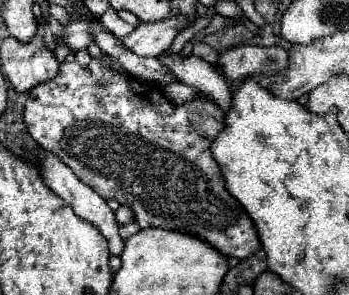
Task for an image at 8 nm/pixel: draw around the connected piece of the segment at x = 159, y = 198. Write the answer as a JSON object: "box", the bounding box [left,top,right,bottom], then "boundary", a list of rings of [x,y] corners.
{"box":[25,57,261,259],"boundary":[[[99,57],[99,59],[91,59],[91,63],[83,69],[77,61],[73,63],[61,63],[59,67],[59,73],[55,79],[51,81],[45,81],[45,83],[39,83],[37,87],[33,87],[29,91],[29,99],[25,103],[25,125],[27,125],[27,131],[31,133],[31,137],[47,151],[55,153],[67,167],[71,167],[71,171],[79,177],[79,181],[83,181],[85,185],[89,185],[95,193],[99,193],[103,199],[115,199],[119,201],[121,205],[129,207],[135,215],[135,221],[141,229],[147,229],[147,227],[161,227],[161,229],[169,229],[169,231],[181,231],[181,233],[187,233],[187,235],[193,235],[193,237],[199,237],[201,241],[207,241],[211,247],[215,247],[221,255],[225,257],[237,257],[237,259],[243,259],[243,257],[249,257],[251,253],[259,251],[261,247],[261,241],[259,241],[259,235],[257,235],[257,229],[253,225],[253,221],[249,219],[249,215],[245,213],[245,209],[239,205],[239,201],[227,193],[225,189],[225,179],[221,175],[221,169],[217,165],[217,161],[213,159],[211,151],[209,151],[209,145],[211,141],[217,137],[217,133],[223,129],[223,111],[221,107],[209,99],[209,97],[201,97],[197,95],[197,99],[193,101],[187,101],[187,103],[181,103],[181,105],[175,105],[171,103],[163,91],[159,91],[155,85],[149,85],[149,83],[141,83],[133,77],[127,77],[125,73],[119,73],[117,69],[113,69],[109,65],[109,59],[107,57]]]}

